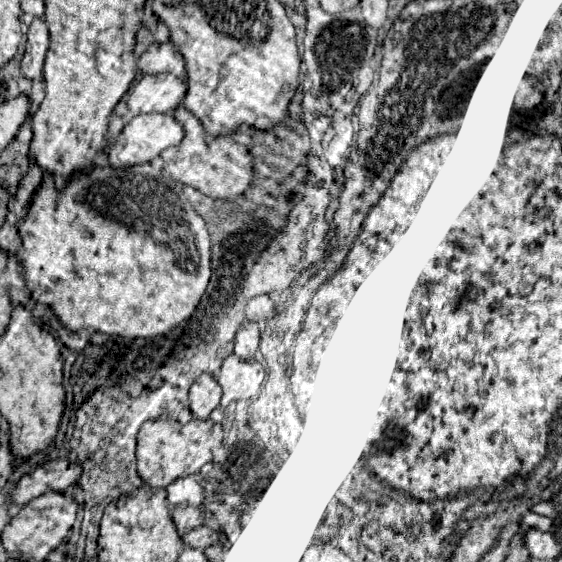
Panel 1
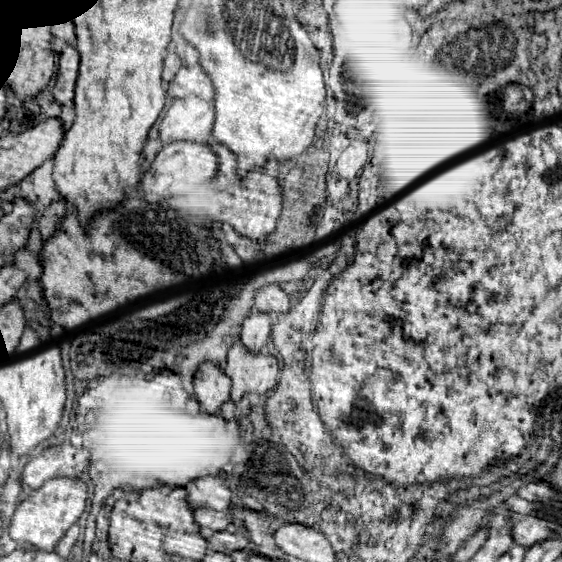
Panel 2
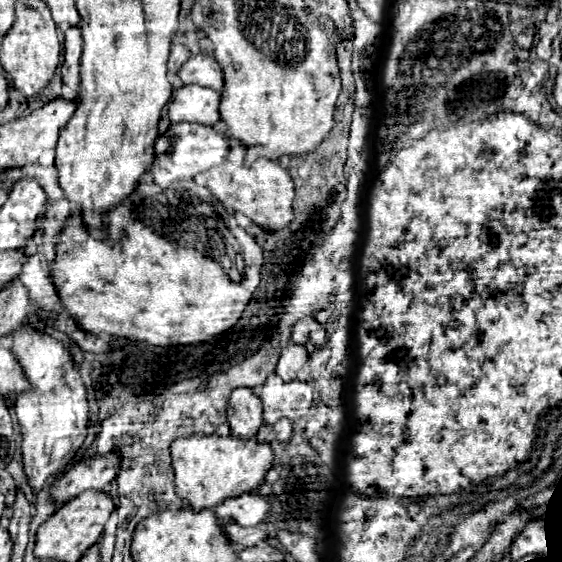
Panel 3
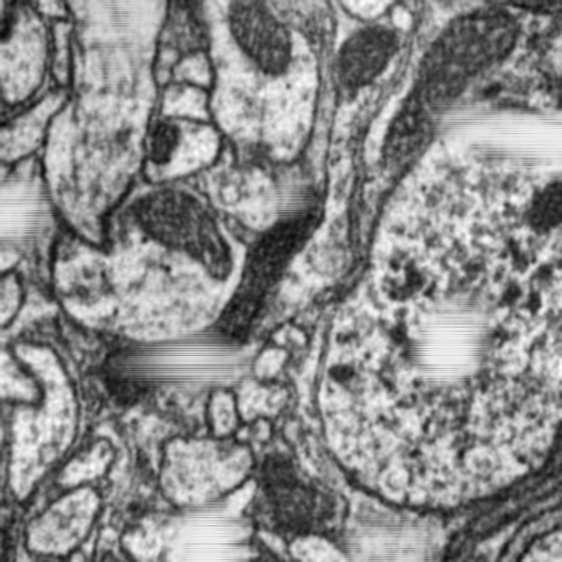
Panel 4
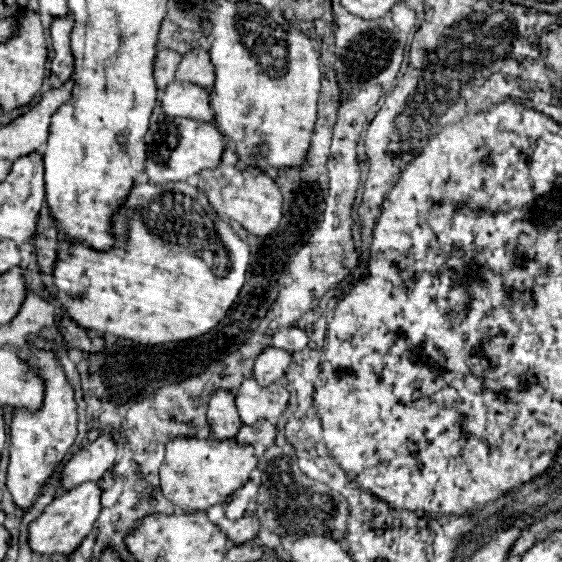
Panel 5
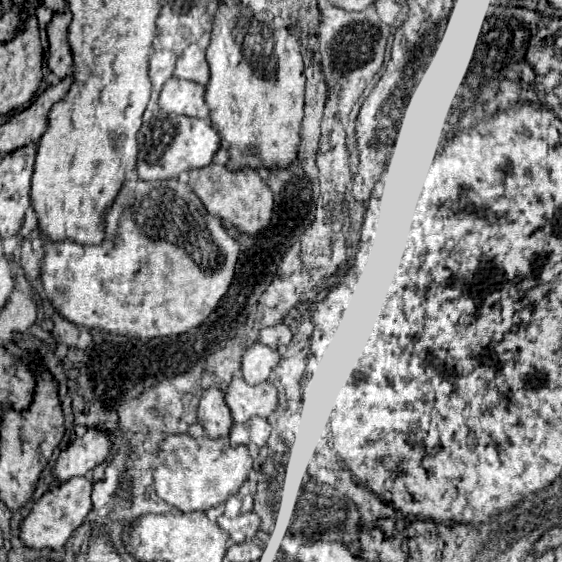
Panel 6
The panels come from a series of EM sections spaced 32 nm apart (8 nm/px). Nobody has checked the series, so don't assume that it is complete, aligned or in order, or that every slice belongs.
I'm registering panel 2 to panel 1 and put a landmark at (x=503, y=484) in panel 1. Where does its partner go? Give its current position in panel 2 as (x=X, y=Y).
(x=482, y=466)

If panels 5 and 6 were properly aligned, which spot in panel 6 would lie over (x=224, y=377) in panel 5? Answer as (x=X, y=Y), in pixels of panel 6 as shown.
(x=212, y=372)

